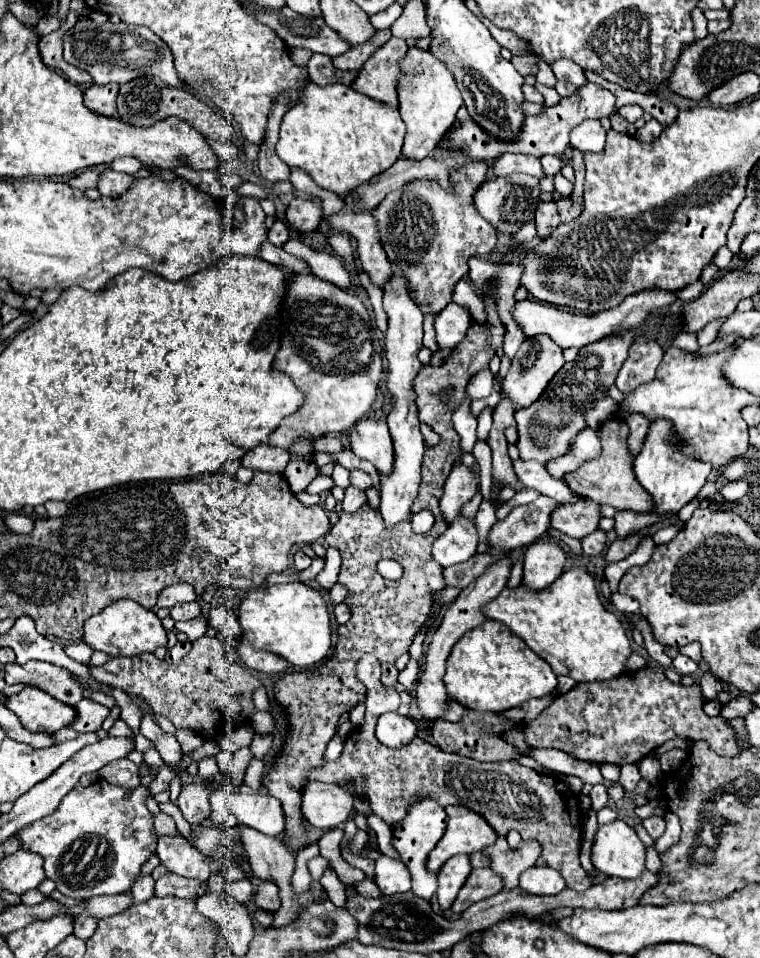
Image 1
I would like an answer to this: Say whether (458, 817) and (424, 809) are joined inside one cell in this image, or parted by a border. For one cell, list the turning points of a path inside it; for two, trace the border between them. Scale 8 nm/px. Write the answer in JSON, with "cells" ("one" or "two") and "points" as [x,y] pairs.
{"cells":"two","points":[[436,875],[431,874],[426,869],[426,861],[431,850],[435,848],[437,842],[441,840],[447,829],[448,816],[445,807]]}

